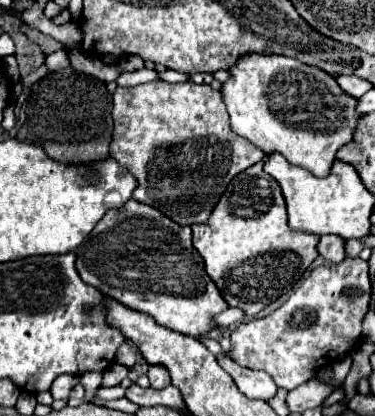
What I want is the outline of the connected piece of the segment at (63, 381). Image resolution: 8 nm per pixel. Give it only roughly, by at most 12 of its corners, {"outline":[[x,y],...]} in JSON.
{"outline":[[60,375],[50,388],[53,399],[68,399],[78,375]]}

